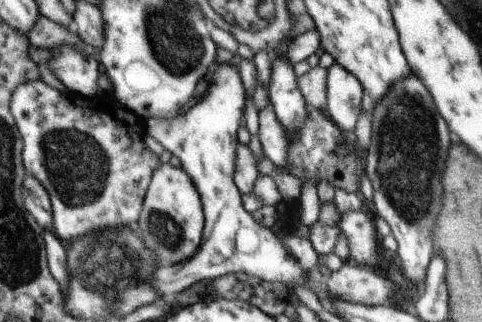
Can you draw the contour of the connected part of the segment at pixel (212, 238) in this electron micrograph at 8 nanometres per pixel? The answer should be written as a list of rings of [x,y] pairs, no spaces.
[[[228,63],[216,64],[207,75],[208,87],[199,101],[192,102],[182,115],[174,119],[150,119],[147,121],[148,136],[156,139],[164,148],[178,157],[183,169],[197,185],[205,207],[205,239],[197,255],[188,261],[176,265],[159,267],[154,273],[156,289],[160,297],[177,297],[180,293],[190,290],[206,280],[222,278],[230,274],[246,273],[264,279],[268,282],[283,283],[291,292],[296,287],[308,287],[304,269],[290,253],[288,245],[283,243],[284,235],[279,234],[274,227],[264,227],[262,221],[254,219],[252,212],[245,207],[245,197],[239,191],[235,181],[237,174],[238,129],[246,109],[246,87],[242,83],[239,69]]]

